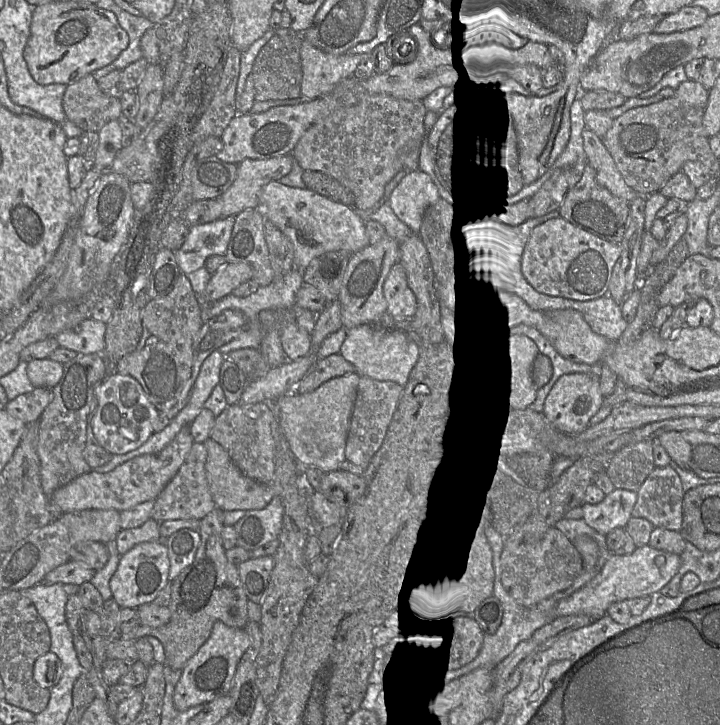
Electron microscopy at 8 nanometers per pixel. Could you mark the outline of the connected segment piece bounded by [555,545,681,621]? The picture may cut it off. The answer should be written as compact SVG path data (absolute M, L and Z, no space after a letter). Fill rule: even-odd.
M649 545L636 547L629 555L611 554L587 584L557 603L555 618L586 615L597 621L607 615L608 608L613 603L650 597L660 591L678 572L680 565L679 555L656 550Z

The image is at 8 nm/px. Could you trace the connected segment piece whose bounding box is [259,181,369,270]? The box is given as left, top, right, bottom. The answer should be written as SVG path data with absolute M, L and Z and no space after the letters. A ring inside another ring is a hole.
M278 181L267 183L260 193L259 209L292 243L295 265L304 270L312 259L330 251L354 254L369 244L364 222L356 211L308 188L285 186Z

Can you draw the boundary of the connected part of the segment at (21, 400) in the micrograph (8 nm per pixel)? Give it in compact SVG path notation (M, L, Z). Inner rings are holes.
M34 387L25 394L18 395L8 401L5 409L13 417L22 420L26 424L38 422L42 412L52 400L52 389Z

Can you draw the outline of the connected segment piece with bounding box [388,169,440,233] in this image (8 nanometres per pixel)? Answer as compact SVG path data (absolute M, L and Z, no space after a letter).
M416 169L404 175L388 202L396 216L414 233L419 233L426 210L439 199L430 176Z

